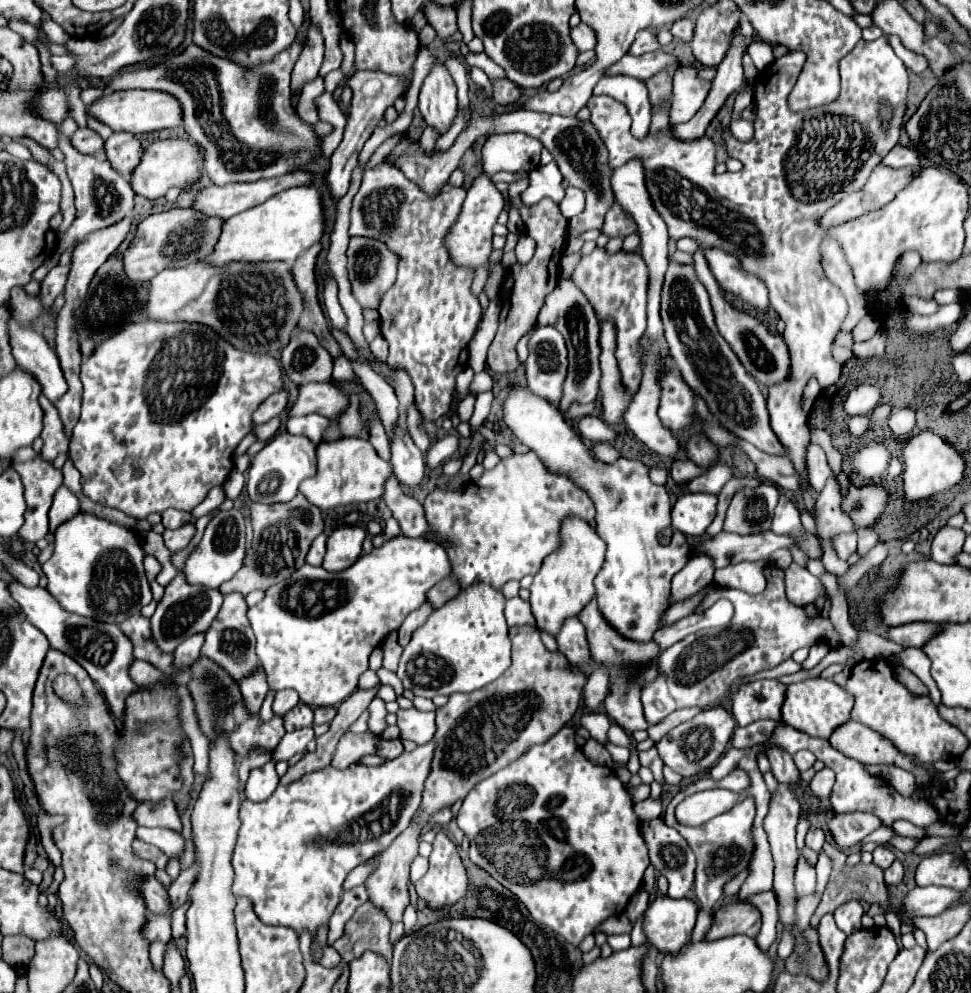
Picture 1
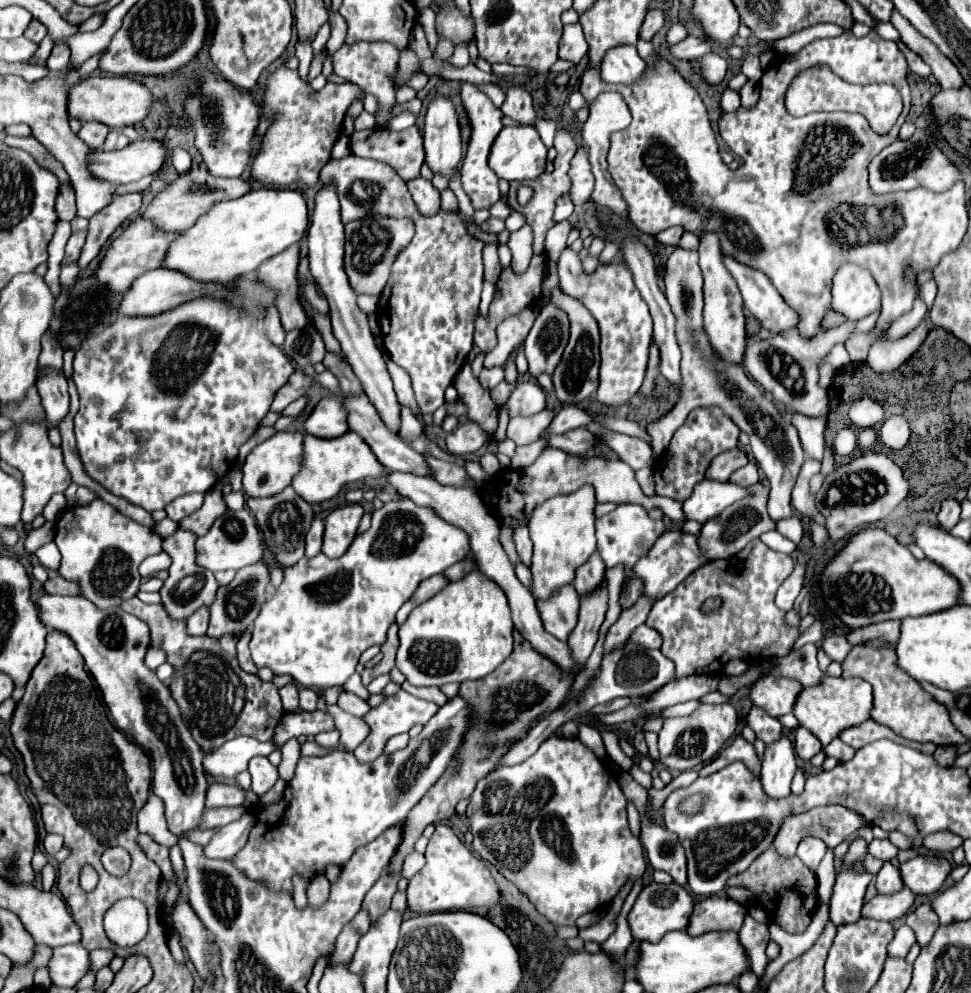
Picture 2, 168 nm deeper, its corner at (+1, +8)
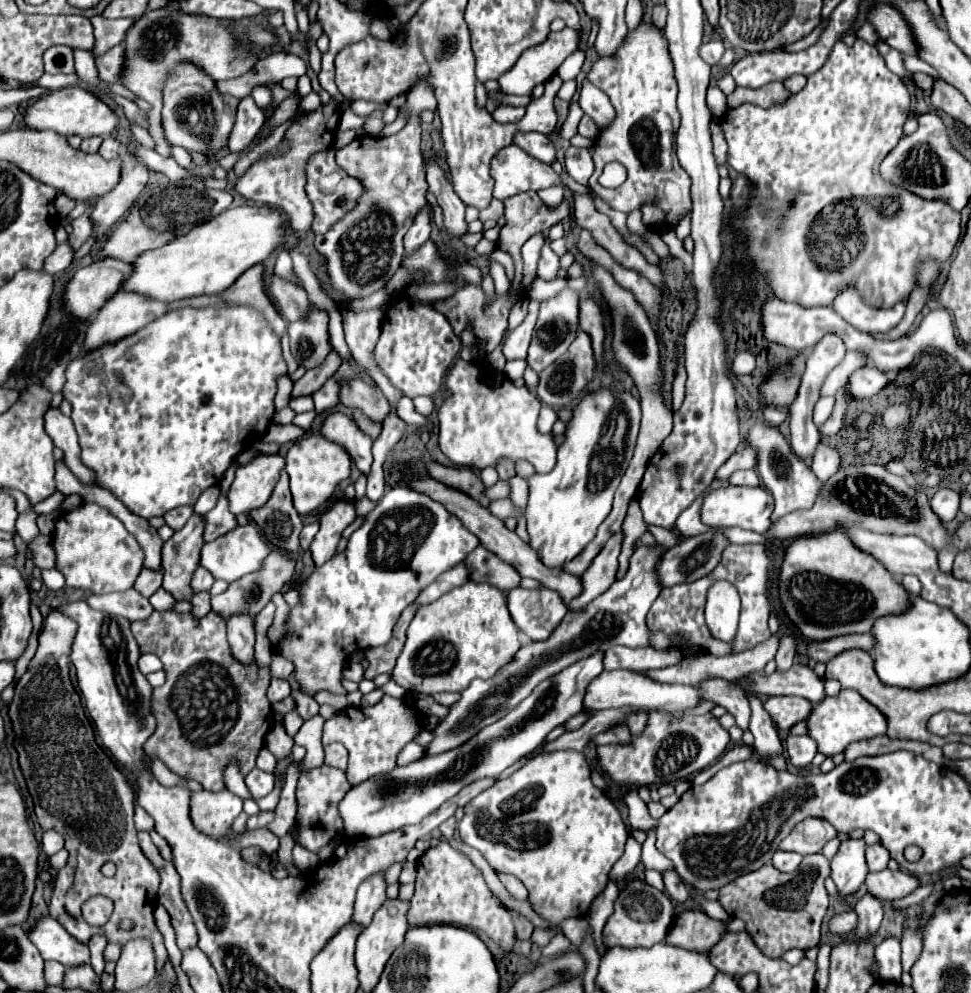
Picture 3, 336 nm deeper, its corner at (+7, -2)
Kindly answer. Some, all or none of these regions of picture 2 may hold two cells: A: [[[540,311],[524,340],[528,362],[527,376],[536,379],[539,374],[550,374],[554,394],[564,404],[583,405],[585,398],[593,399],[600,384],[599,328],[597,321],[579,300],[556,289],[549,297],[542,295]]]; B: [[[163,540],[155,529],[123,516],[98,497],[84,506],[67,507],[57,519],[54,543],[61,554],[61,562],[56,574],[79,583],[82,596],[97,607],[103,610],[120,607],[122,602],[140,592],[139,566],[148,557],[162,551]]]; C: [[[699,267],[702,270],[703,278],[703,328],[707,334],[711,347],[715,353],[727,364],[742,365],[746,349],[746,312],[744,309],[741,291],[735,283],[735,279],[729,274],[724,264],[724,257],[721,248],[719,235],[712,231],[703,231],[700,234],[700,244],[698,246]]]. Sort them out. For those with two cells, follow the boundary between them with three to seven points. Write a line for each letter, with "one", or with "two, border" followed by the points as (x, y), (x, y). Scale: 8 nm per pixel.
A: two, border (541, 305), (550, 299), (553, 300), (567, 315), (569, 321), (567, 345), (551, 375)
B: one
C: one

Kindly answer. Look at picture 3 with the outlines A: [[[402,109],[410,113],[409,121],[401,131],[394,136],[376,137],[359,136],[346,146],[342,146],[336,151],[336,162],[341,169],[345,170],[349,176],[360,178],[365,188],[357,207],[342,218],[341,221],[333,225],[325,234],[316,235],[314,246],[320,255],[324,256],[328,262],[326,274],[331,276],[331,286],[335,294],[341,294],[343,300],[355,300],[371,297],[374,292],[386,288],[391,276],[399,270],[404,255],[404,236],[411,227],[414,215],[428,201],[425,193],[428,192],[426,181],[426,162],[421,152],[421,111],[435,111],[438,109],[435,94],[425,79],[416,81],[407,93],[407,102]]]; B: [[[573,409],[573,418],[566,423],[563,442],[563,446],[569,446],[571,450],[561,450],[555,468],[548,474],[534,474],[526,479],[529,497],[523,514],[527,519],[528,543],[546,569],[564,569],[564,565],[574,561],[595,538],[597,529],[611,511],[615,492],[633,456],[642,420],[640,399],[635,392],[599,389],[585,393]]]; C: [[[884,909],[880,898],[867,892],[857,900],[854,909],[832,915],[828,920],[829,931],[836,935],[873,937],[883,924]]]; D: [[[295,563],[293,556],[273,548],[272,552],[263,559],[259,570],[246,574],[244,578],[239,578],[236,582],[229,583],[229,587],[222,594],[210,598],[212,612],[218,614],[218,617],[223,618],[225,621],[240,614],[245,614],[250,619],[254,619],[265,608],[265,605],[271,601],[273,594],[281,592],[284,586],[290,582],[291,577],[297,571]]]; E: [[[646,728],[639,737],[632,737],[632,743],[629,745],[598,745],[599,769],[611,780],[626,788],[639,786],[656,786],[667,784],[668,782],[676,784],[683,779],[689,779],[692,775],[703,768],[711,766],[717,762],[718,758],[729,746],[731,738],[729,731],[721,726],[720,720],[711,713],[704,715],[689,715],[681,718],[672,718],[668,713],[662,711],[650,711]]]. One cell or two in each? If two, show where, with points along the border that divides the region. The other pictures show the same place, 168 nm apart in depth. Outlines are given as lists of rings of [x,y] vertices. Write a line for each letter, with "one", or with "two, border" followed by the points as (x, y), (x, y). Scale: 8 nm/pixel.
A: one
B: one
C: two, border (854, 908), (859, 920), (852, 933), (853, 935)
D: one
E: one

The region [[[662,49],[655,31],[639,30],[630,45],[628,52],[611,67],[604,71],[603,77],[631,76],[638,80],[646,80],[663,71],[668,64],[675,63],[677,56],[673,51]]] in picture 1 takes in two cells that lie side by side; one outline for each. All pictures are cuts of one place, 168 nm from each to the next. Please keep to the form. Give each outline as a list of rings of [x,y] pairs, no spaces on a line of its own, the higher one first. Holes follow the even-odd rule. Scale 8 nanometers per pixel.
[[[643,29],[636,34],[627,54],[641,56],[649,52],[658,51],[659,48],[661,48],[661,45],[658,42],[656,32],[651,31],[651,29]]]
[[[659,48],[658,51],[649,52],[641,56],[630,56],[625,54],[611,67],[604,71],[603,77],[631,76],[638,80],[646,80],[652,75],[663,71],[668,64],[675,63],[677,56],[673,51],[666,54],[668,50]]]

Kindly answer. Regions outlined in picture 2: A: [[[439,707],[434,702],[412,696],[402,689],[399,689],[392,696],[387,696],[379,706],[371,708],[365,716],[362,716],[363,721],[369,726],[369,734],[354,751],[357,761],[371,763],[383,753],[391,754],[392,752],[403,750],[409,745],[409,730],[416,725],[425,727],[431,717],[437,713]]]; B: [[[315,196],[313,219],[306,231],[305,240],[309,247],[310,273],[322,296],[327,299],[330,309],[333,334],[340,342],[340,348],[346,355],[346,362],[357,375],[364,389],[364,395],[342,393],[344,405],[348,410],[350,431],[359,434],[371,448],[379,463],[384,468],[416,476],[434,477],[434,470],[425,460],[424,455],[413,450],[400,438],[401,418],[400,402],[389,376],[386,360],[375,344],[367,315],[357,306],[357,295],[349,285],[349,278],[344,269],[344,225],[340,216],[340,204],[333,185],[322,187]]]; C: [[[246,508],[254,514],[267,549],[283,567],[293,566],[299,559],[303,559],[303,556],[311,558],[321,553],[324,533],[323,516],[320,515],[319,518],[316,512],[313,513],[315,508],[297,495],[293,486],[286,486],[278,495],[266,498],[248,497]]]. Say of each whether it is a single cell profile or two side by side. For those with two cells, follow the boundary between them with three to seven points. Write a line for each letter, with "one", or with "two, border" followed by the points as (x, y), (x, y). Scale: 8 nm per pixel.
A: two, border (408, 733), (401, 732), (393, 735), (386, 742), (383, 748), (384, 752)
B: two, border (364, 395), (375, 409), (379, 418), (397, 433)
C: two, border (315, 514), (305, 534), (304, 555)

